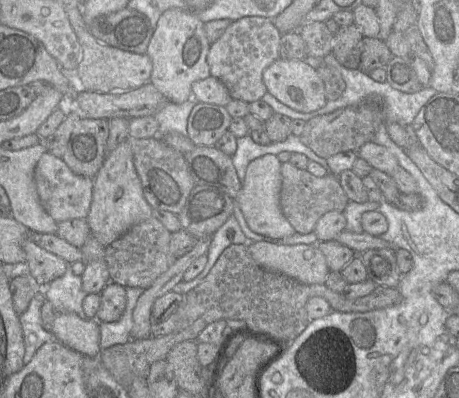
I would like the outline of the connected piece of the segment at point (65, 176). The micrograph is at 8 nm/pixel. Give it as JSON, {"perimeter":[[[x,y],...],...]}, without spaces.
{"perimeter":[[[46,151],[35,167],[34,180],[42,206],[57,223],[86,220],[92,203],[93,179],[76,175],[62,159]]]}

